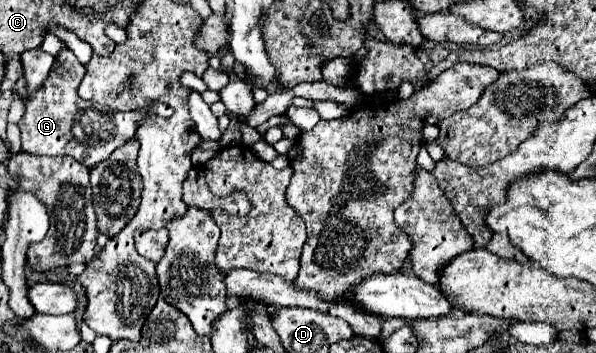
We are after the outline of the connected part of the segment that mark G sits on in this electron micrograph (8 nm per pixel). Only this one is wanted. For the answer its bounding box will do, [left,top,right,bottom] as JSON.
[19,49,141,169]

